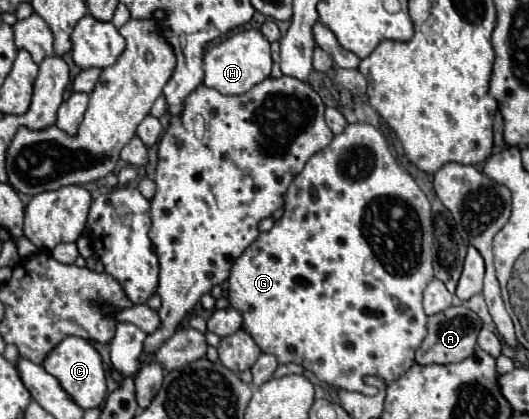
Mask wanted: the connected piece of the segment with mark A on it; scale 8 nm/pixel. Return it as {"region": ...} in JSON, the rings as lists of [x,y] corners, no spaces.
{"region":[[[448,307],[446,311],[428,317],[428,335],[416,351],[416,363],[448,365],[448,363],[464,361],[476,349],[476,335],[480,327],[482,327],[482,321],[478,319],[478,315],[466,307]]]}

